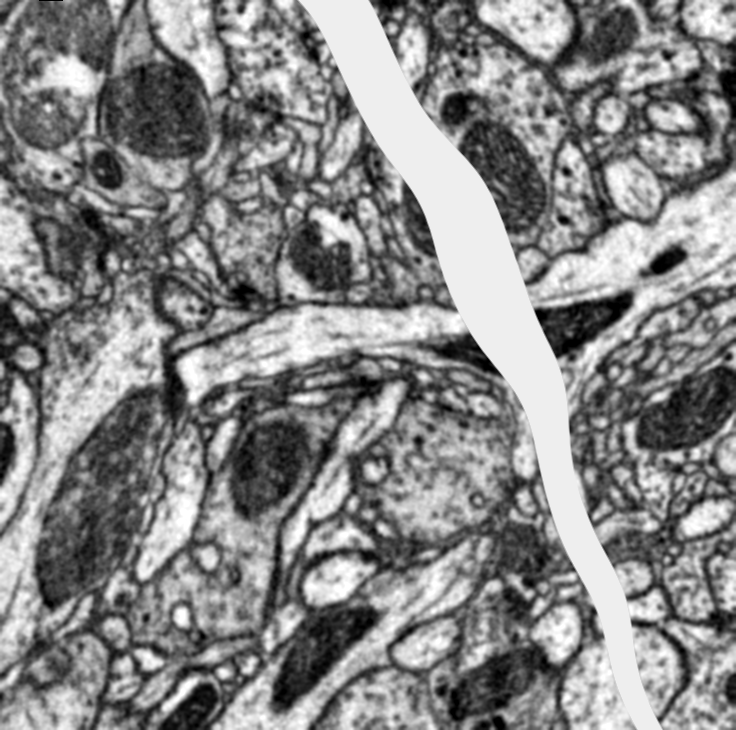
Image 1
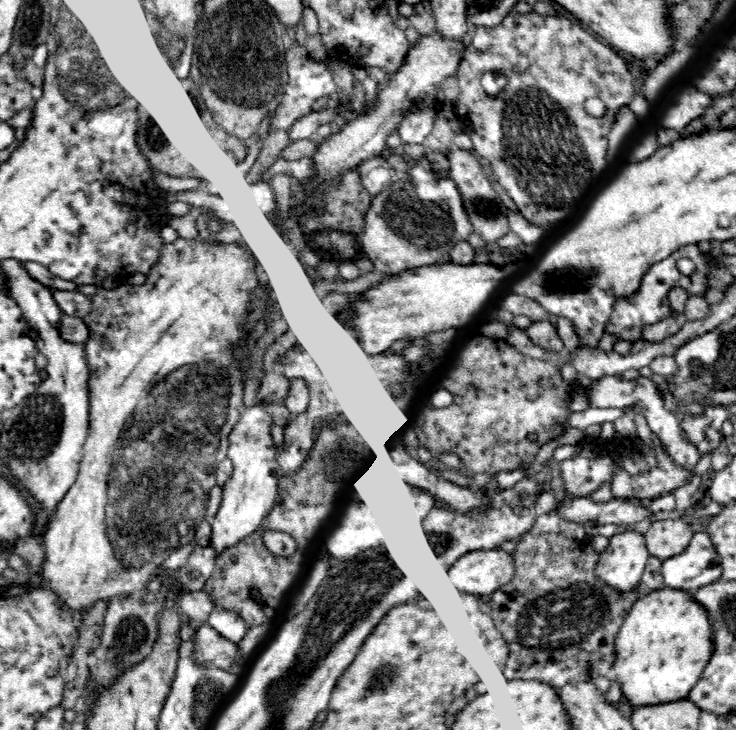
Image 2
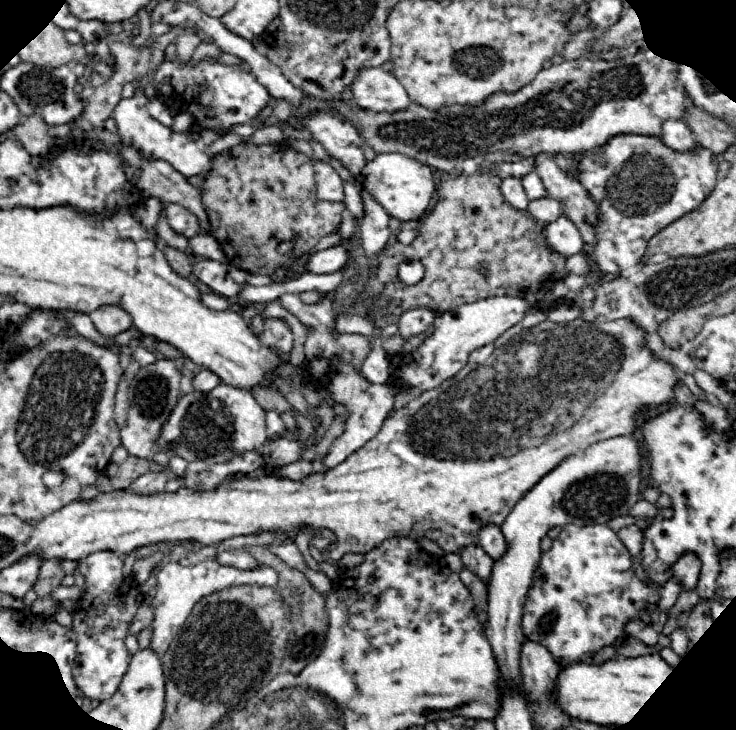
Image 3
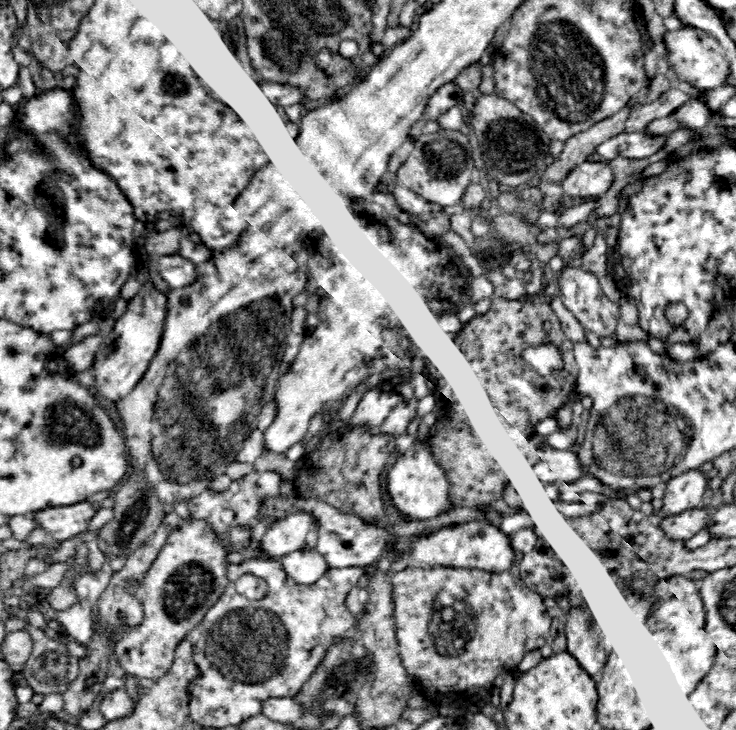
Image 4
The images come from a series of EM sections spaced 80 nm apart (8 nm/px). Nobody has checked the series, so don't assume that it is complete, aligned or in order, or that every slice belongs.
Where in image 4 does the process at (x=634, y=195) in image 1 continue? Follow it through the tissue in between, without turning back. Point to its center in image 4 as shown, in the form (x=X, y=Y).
(x=698, y=59)

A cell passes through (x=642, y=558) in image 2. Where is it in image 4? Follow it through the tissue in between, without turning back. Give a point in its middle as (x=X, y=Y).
(x=686, y=492)

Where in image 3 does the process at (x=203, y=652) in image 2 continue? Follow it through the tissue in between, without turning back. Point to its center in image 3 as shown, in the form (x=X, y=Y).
(x=583, y=209)

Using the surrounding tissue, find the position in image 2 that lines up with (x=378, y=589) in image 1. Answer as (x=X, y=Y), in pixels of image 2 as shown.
(x=439, y=519)

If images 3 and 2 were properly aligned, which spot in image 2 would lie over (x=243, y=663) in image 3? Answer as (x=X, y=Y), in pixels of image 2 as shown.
(x=221, y=58)

